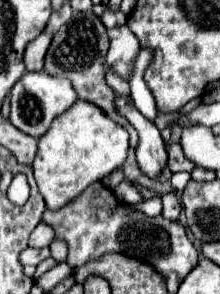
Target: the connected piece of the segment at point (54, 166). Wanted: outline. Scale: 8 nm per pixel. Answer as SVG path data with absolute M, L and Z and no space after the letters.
M81 100L75 104L75 108L71 108L71 112L67 112L67 116L59 116L59 120L51 124L51 132L41 136L37 142L39 152L33 160L33 170L39 192L43 194L49 210L67 206L95 180L101 180L117 170L125 162L129 150L127 130L113 120L107 120L99 108L83 104Z

